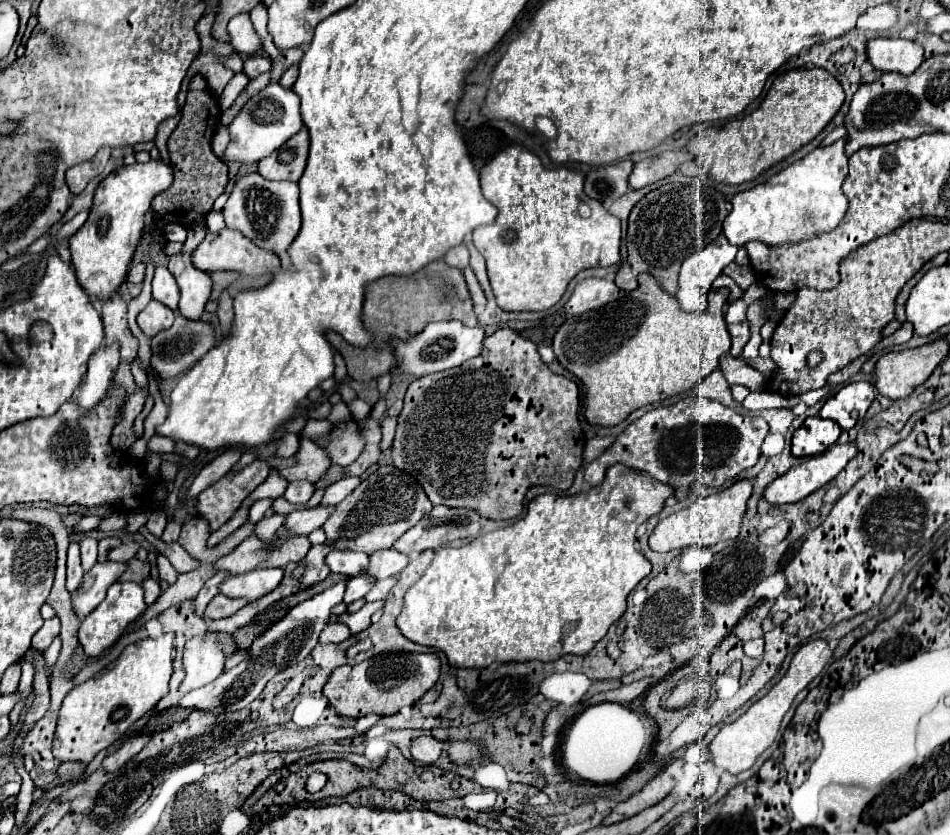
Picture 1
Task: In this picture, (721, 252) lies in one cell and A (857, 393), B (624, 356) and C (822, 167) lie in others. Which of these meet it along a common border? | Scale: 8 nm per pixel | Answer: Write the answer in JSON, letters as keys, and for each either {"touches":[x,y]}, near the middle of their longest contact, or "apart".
{"A":"apart","B":{"touches":[687,311]},"C":{"touches":[729,241]}}

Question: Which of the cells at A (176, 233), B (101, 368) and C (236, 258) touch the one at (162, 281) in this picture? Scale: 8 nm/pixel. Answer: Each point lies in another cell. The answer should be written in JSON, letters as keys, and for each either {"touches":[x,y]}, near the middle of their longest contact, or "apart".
{"A":"apart","B":"apart","C":"apart"}

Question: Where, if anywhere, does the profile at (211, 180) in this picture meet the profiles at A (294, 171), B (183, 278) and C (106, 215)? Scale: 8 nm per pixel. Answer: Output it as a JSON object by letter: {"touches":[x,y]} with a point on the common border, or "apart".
{"A":"apart","B":{"touches":[197,223]},"C":{"touches":[168,186]}}

